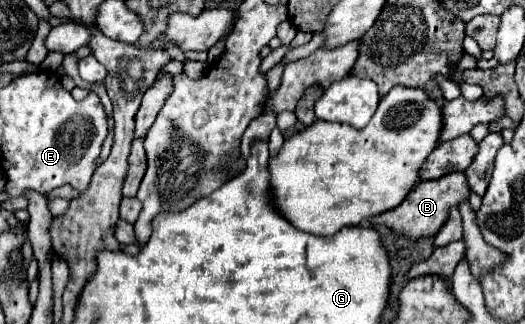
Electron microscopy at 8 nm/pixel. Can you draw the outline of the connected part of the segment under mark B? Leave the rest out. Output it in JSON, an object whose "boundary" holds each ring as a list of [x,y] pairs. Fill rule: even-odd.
{"boundary":[[[451,172],[445,174],[437,180],[427,180],[427,182],[419,182],[417,188],[413,188],[409,192],[409,196],[405,198],[405,202],[401,202],[397,208],[383,212],[379,216],[373,218],[373,224],[385,224],[397,232],[407,234],[409,238],[423,238],[423,236],[435,236],[441,226],[445,224],[445,220],[449,218],[449,208],[455,208],[463,202],[469,200],[471,188],[467,184],[467,176],[465,172]]]}

